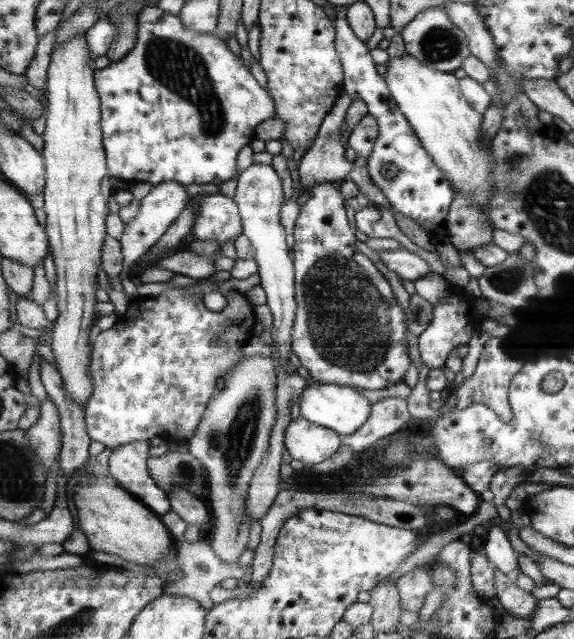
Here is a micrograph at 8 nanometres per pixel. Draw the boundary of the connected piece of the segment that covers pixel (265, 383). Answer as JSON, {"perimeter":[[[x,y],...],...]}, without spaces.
{"perimeter":[[[272,356],[243,358],[210,399],[198,432],[188,441],[190,454],[200,461],[209,477],[209,499],[215,517],[209,540],[211,549],[223,563],[238,564],[239,555],[245,551],[251,535],[245,504],[251,477],[268,450],[271,429],[275,425],[275,388]]]}

